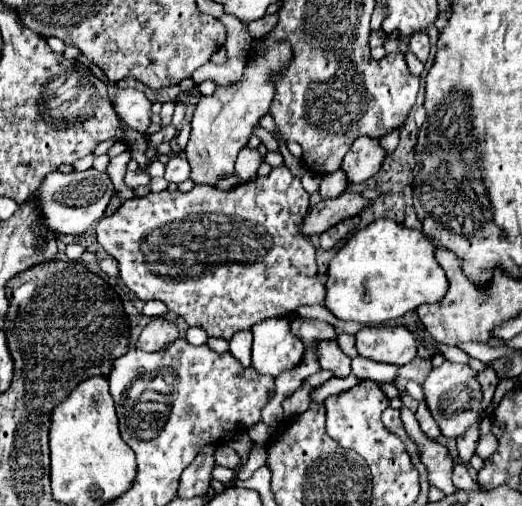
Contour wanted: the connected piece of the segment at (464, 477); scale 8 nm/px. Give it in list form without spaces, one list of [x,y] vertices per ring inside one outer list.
[[[455,464],[453,466],[453,484],[461,490],[471,490],[471,488],[479,488],[479,484],[471,478],[469,470],[465,464]]]

